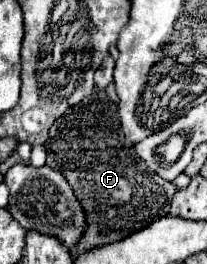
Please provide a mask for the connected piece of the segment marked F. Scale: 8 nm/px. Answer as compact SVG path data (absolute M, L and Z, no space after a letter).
M104 92L86 96L60 116L52 124L44 148L48 152L46 164L50 168L60 168L88 214L88 230L78 248L112 244L126 238L136 228L142 230L156 218L168 214L170 202L178 192L172 182L148 174L144 162L136 158L132 144L122 134L116 104Z

